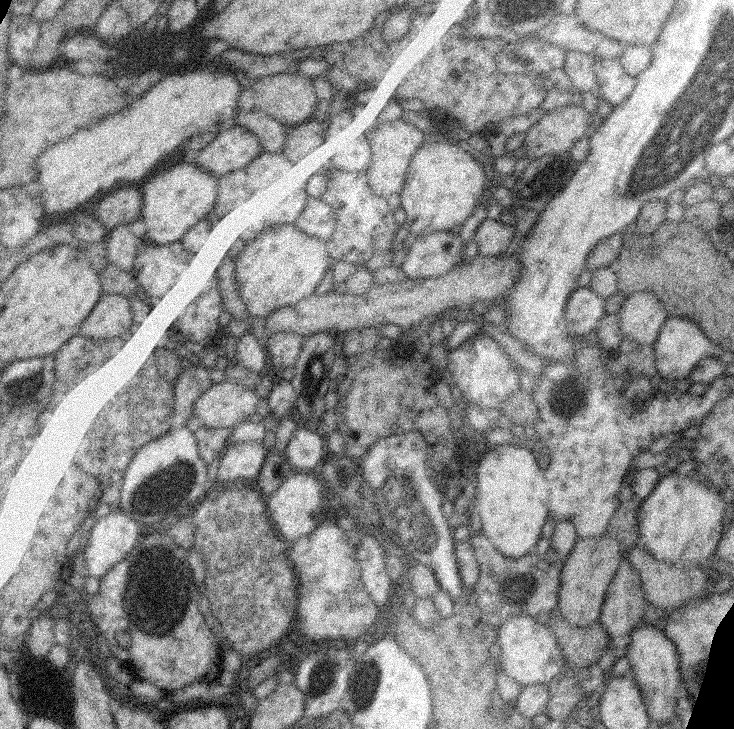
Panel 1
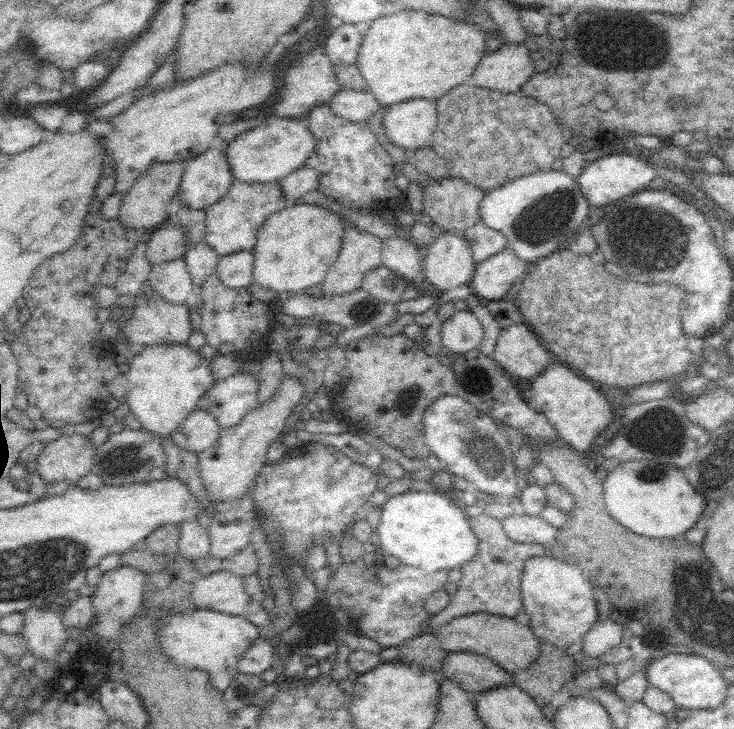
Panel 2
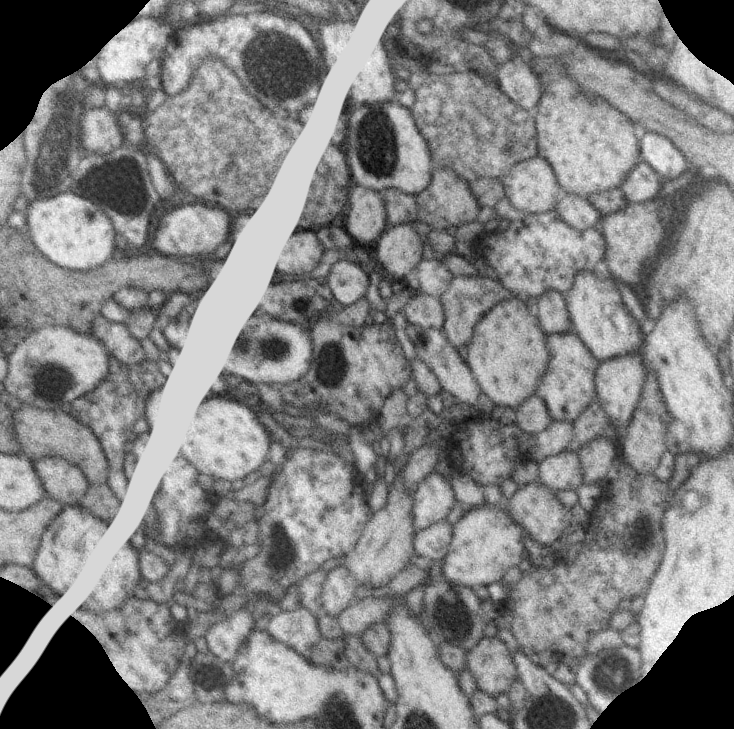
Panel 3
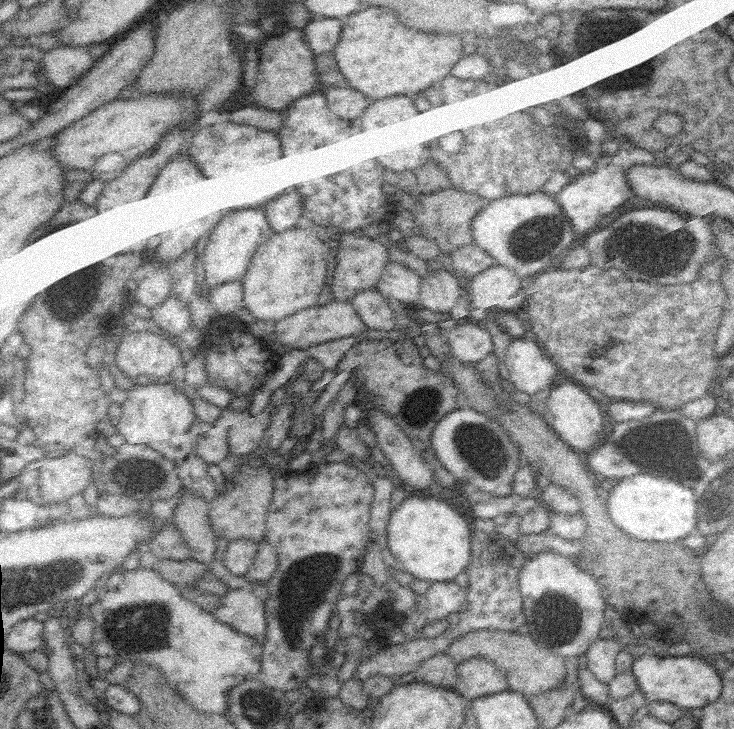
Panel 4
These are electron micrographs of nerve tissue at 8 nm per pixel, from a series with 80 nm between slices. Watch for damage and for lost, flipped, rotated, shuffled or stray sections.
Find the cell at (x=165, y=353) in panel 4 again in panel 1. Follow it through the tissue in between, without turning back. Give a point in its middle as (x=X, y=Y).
(x=395, y=144)

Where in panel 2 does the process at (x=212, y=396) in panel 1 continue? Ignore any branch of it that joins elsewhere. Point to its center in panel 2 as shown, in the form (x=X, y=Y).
(x=448, y=264)

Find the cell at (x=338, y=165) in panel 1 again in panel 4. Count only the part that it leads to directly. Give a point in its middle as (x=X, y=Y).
(x=173, y=317)

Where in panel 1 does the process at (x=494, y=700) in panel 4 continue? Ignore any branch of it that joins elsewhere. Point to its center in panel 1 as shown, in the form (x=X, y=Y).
(x=653, y=657)

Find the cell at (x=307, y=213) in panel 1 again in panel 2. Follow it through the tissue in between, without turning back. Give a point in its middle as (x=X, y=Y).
(x=237, y=271)

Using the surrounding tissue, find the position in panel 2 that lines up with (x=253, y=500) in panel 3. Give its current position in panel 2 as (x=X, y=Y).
(x=353, y=545)

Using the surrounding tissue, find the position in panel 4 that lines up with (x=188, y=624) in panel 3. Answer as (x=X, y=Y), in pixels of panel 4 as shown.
(x=313, y=692)

